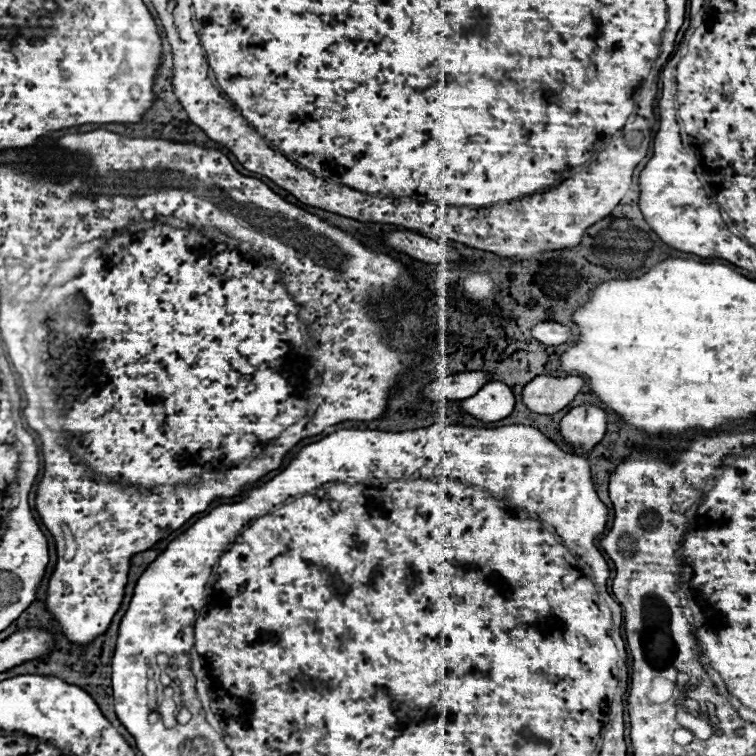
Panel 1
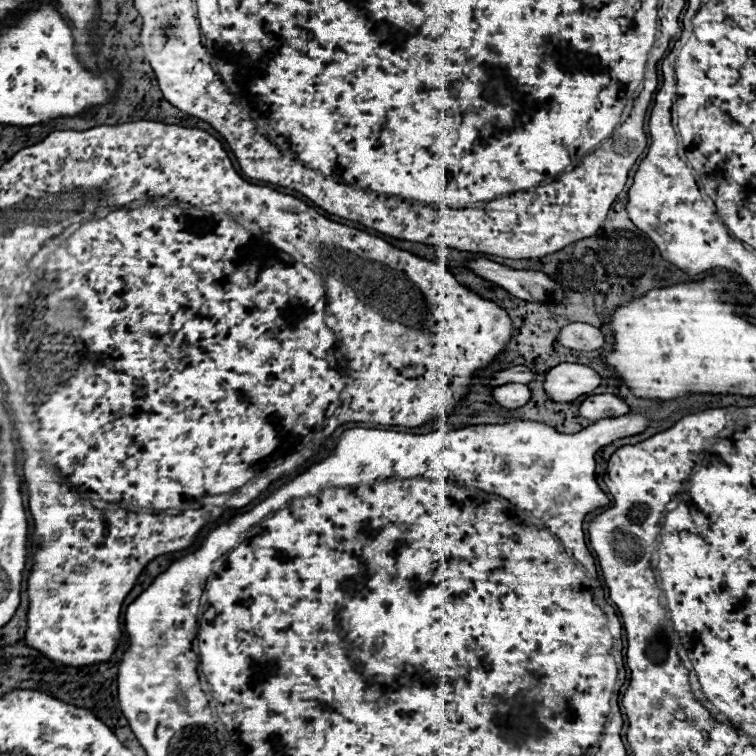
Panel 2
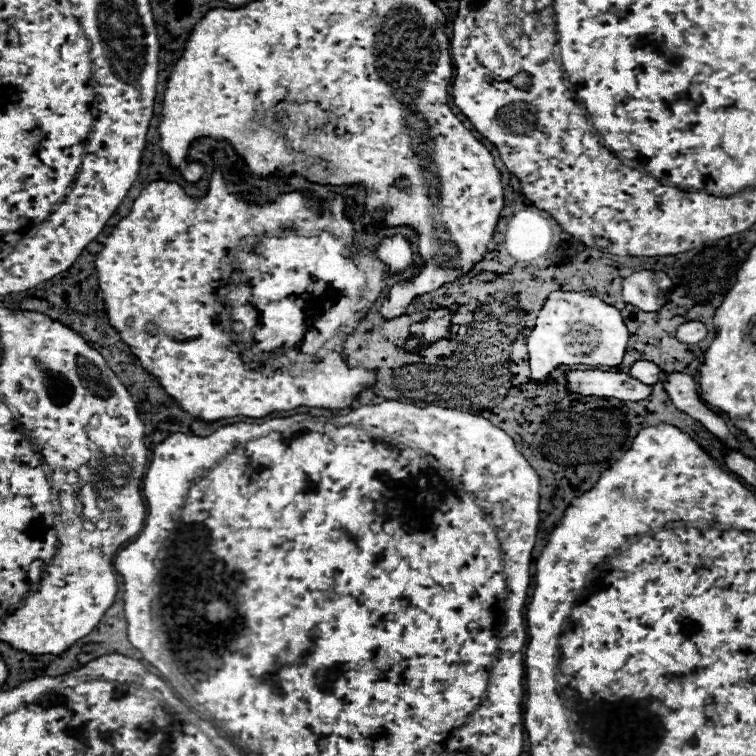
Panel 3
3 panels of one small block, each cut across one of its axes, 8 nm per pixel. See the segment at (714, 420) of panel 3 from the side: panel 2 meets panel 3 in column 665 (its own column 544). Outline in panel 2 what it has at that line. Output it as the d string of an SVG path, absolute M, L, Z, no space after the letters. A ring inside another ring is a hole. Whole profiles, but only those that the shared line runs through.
M562 362L546 374L544 390L554 402L572 402L582 394L592 392L602 382L600 374L586 364Z

